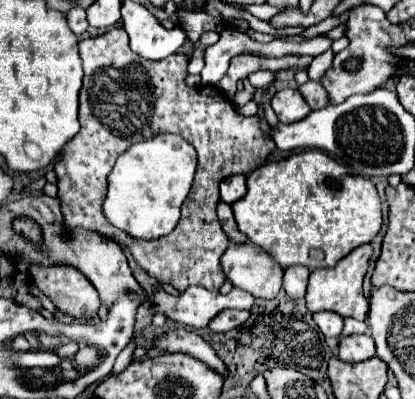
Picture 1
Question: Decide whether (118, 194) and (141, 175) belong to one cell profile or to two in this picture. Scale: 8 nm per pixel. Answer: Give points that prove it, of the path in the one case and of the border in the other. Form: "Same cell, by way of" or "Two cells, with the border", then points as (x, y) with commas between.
Same cell, by way of (130, 184)

